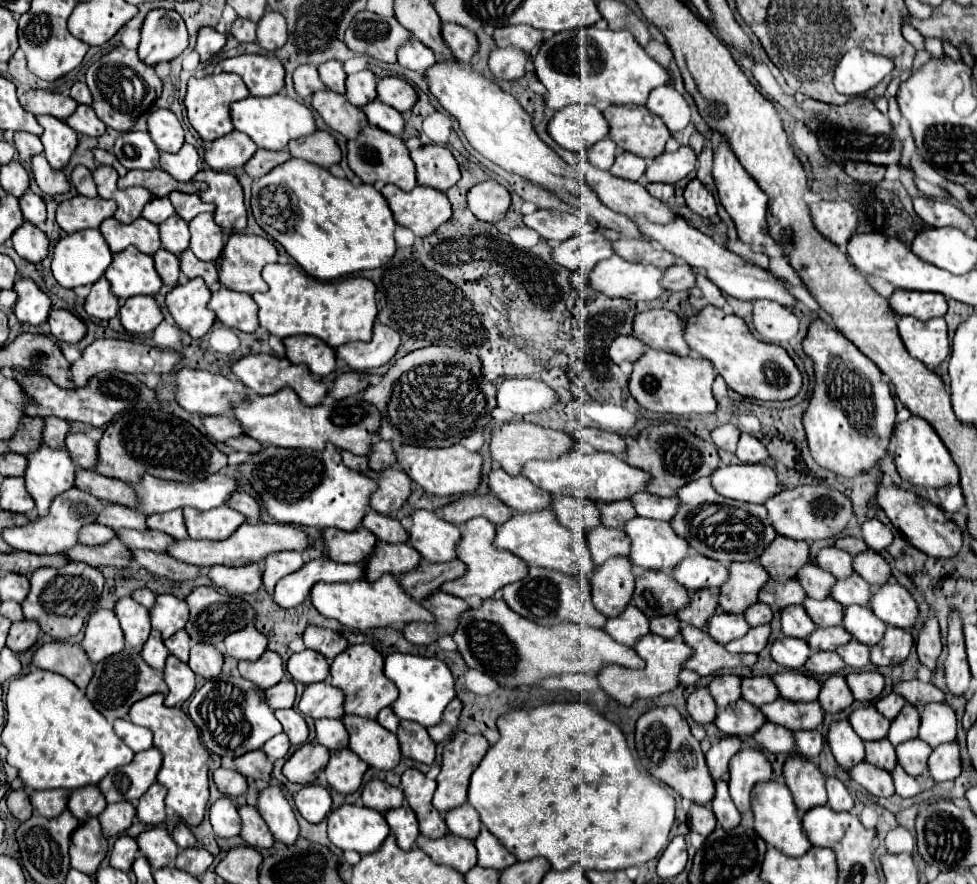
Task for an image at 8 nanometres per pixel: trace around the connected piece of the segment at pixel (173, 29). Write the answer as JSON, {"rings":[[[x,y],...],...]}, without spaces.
{"rings":[[[152,9],[142,25],[138,57],[146,65],[172,61],[188,47],[184,19],[174,9]]]}

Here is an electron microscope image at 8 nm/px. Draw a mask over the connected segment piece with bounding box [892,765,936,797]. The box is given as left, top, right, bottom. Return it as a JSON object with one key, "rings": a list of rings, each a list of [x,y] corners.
{"rings":[[[900,765],[894,767],[892,771],[894,777],[894,785],[896,785],[896,793],[900,797],[914,797],[926,789],[932,789],[936,783],[932,783],[930,775],[920,775],[920,777],[912,777],[908,775]]]}

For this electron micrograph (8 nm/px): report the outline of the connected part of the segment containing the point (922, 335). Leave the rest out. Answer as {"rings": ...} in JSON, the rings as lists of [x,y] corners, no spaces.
{"rings":[[[898,315],[898,333],[908,353],[930,369],[938,367],[950,355],[950,339],[942,317],[920,321],[912,319],[912,315]]]}

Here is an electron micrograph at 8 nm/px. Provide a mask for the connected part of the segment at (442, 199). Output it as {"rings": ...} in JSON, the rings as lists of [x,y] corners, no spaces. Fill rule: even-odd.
{"rings":[[[384,185],[382,195],[394,213],[396,223],[412,229],[418,237],[434,233],[436,227],[452,217],[448,197],[430,187],[418,185],[406,193],[396,185]]]}

